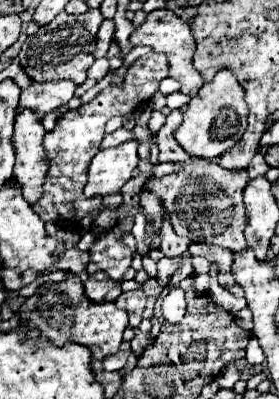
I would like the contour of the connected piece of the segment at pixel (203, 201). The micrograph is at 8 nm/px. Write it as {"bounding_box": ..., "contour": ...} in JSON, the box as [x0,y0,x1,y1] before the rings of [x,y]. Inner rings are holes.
{"bounding_box":[143,163,249,253],"contour":[[[213,163],[213,173],[193,175],[185,167],[179,173],[165,175],[159,179],[151,179],[143,185],[143,189],[155,193],[169,215],[173,231],[177,235],[187,235],[193,243],[221,245],[231,249],[233,253],[243,251],[247,247],[243,229],[245,229],[245,205],[243,205],[243,189],[249,183],[247,171],[227,171]]]}

